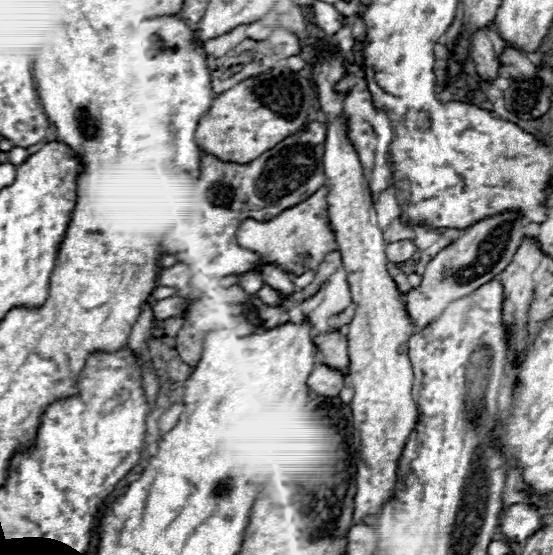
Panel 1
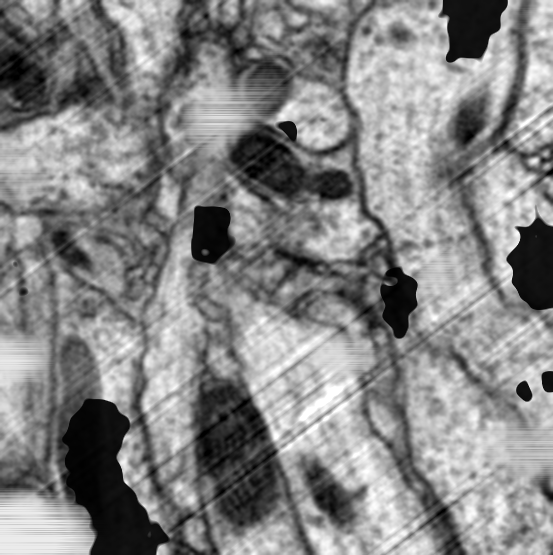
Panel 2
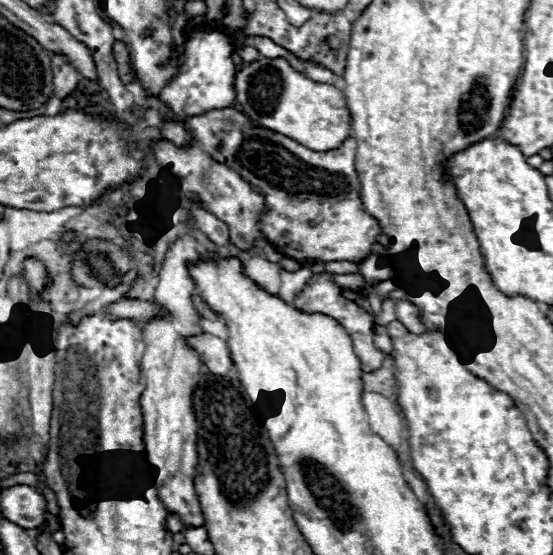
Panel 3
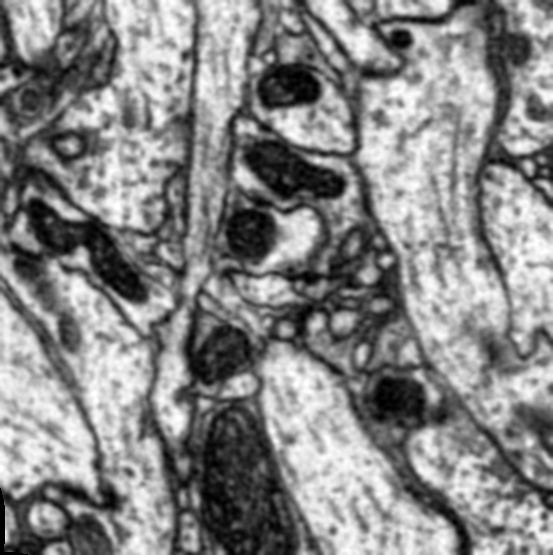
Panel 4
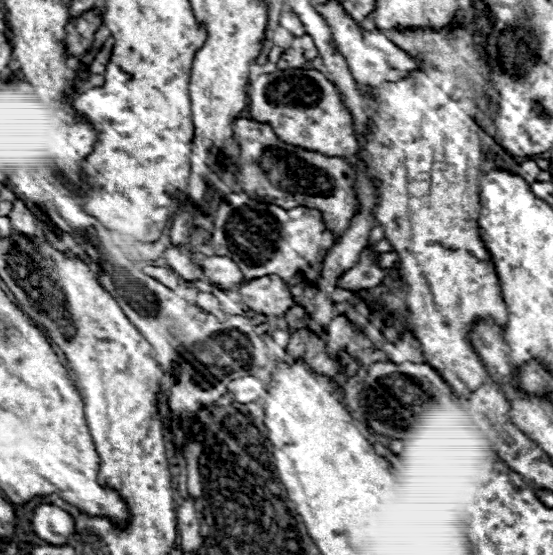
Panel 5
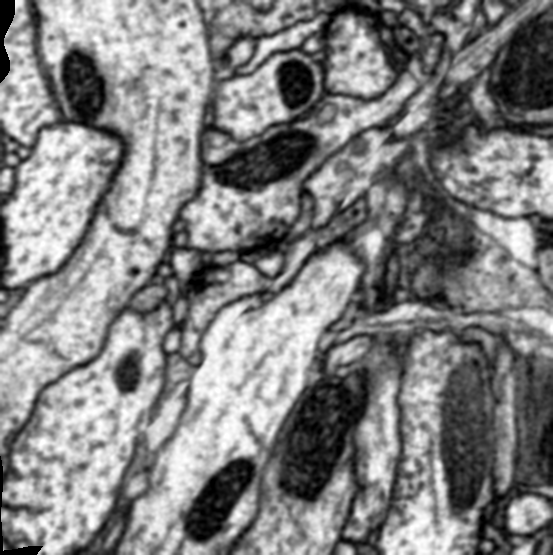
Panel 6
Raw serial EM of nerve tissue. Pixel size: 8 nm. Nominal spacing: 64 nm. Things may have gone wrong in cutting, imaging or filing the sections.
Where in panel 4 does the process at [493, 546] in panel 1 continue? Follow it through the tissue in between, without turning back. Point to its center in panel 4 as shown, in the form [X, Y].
[61, 551]

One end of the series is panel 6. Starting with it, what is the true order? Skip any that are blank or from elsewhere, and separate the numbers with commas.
6, 3, 2, 1, 4, 5

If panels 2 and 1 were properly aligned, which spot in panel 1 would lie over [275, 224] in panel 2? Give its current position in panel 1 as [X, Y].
[279, 233]

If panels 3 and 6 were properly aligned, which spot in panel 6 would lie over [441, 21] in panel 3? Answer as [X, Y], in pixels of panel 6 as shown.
[118, 12]

